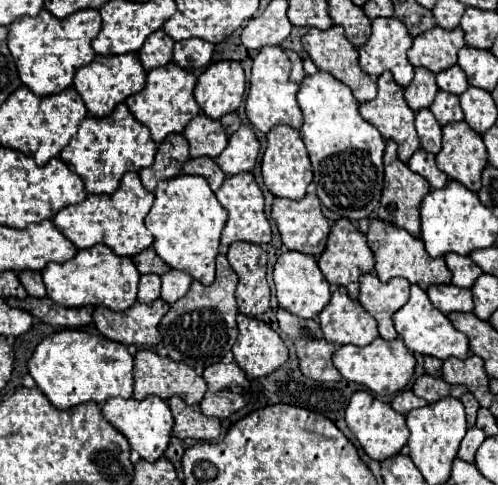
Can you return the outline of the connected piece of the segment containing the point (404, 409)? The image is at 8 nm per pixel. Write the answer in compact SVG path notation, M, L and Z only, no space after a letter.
M402 391L402 393L398 393L398 395L394 397L394 401L392 401L390 405L392 405L394 411L398 411L398 413L402 413L402 415L408 415L412 409L424 407L426 401L420 399L420 397L416 397L412 391Z

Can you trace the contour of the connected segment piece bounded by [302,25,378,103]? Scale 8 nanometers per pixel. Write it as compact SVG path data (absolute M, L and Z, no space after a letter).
M334 25L332 29L326 31L318 31L318 29L308 29L308 33L302 37L302 45L306 49L306 53L310 55L310 59L314 61L314 65L320 71L330 73L332 77L336 77L338 81L342 81L344 85L348 85L356 97L358 103L366 103L372 101L376 97L376 83L374 79L364 73L358 65L358 51L352 47L352 43L344 37L344 29L340 29L338 25Z

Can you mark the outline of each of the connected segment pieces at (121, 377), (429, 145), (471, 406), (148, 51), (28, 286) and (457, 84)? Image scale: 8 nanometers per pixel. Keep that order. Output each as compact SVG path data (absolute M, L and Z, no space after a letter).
M64 329L46 337L36 347L28 363L28 371L54 407L70 409L88 401L102 405L108 397L130 399L134 391L132 365L134 359L126 345L80 329Z
M430 109L416 113L416 131L420 137L420 147L432 155L442 149L442 127Z
M466 393L462 399L460 399L466 407L466 419L468 419L468 427L472 427L476 423L476 411L480 409L478 401L472 397L472 393Z
M162 29L152 33L152 37L148 37L144 47L138 51L144 69L150 71L150 69L168 65L172 61L172 47L174 47L174 41Z
M24 271L18 275L24 289L28 291L30 297L46 297L46 287L44 287L44 281L42 281L42 275L40 273L32 273L32 271Z
M458 65L446 69L444 73L438 73L436 83L442 91L452 93L452 95L462 95L468 89L468 81L464 77L464 71Z

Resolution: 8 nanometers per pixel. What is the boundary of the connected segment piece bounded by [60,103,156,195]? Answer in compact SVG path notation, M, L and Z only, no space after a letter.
M126 103L116 105L116 109L108 117L86 117L76 137L62 149L60 159L84 181L88 193L102 195L114 193L120 185L120 179L128 171L140 171L152 165L156 153L156 143L150 137L148 127L144 127L132 113L128 111Z

